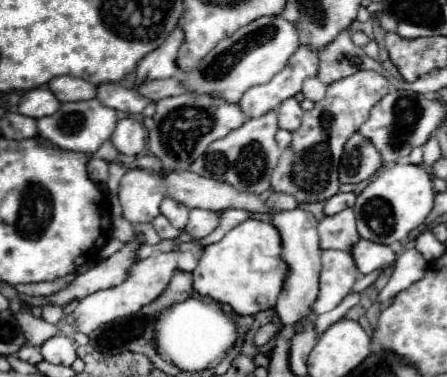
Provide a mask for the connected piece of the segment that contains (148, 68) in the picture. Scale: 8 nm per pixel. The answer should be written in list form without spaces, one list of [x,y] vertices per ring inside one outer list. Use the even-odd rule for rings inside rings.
[[[177,26],[169,38],[153,52],[149,52],[137,66],[137,84],[153,80],[153,78],[163,78],[163,76],[179,76],[177,68],[177,52],[181,48],[181,42],[185,40],[185,34],[181,26]]]

